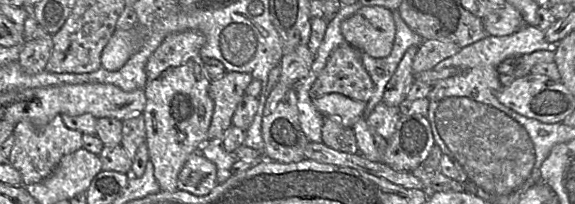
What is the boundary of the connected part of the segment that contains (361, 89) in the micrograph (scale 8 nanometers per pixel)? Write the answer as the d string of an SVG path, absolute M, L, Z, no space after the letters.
M344 41L333 51L313 83L310 97L339 93L353 100L368 101L375 85L364 65L364 56L370 57Z

